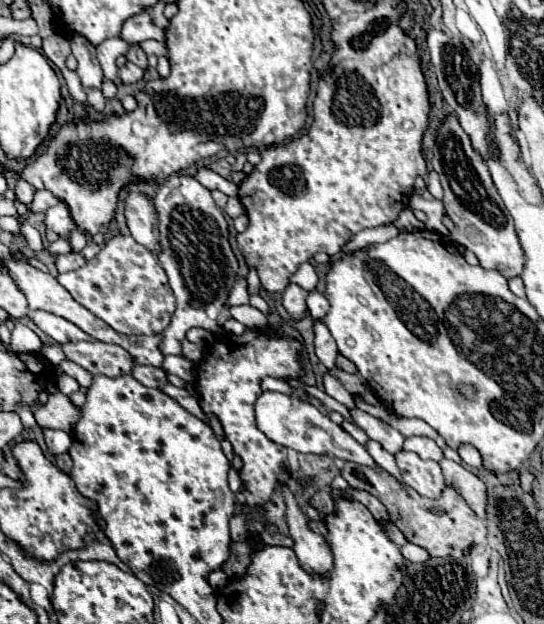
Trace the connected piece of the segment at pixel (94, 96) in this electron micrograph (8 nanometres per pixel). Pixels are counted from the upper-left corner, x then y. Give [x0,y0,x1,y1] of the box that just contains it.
[84,88,106,113]

